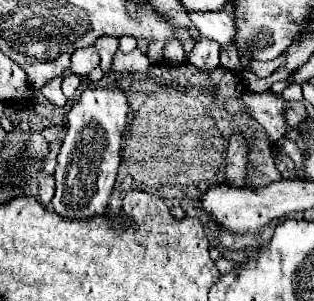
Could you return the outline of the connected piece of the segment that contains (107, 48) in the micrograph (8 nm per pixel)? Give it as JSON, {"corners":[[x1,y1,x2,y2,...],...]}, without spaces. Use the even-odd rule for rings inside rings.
{"corners":[[110,35,98,37,96,43,94,43,94,47,96,47,98,53,100,53,100,69,102,69,102,71,110,71,110,67,112,67,112,57,114,57,114,53,116,53,116,49,118,49,118,37,110,37]]}

